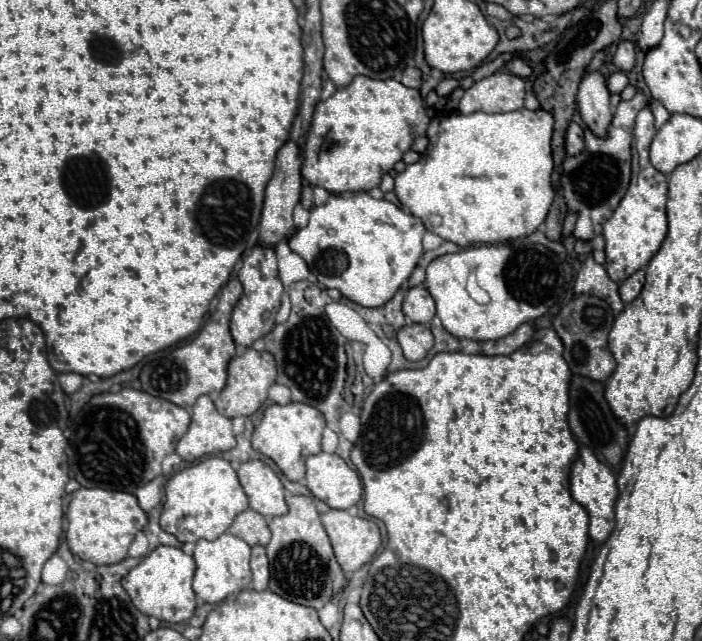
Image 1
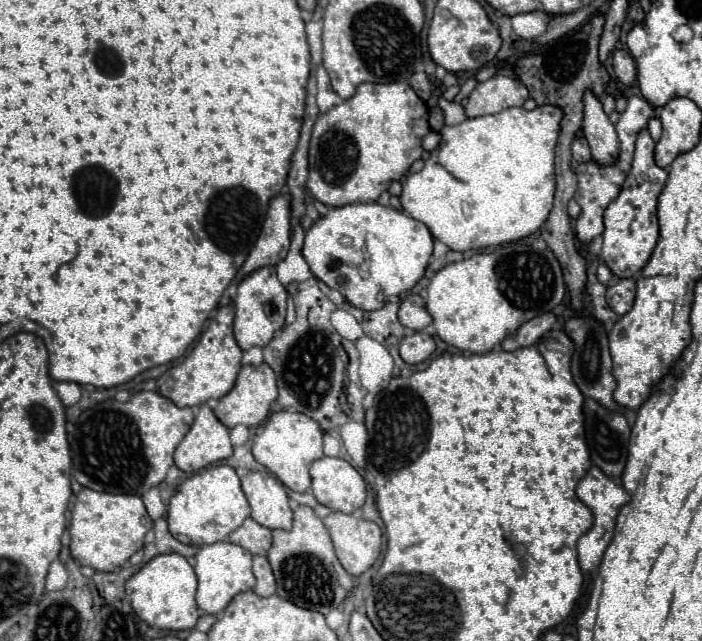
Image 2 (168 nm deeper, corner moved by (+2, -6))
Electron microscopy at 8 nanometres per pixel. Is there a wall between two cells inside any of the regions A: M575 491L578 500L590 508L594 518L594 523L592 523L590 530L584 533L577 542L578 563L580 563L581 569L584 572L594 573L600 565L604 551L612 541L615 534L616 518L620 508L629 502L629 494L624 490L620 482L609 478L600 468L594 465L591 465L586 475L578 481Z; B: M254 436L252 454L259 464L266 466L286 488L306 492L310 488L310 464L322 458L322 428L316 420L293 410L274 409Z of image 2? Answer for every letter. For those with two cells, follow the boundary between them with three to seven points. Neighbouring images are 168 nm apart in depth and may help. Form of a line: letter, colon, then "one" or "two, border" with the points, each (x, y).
A: one
B: one

